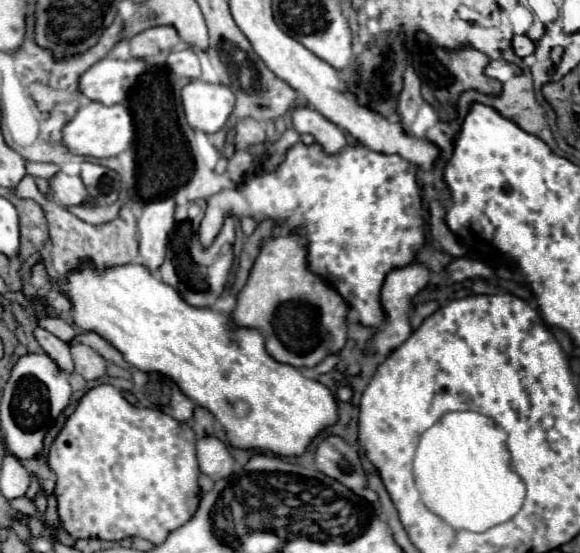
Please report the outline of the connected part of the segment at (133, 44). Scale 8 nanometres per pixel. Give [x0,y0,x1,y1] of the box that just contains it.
[130,27,180,59]

